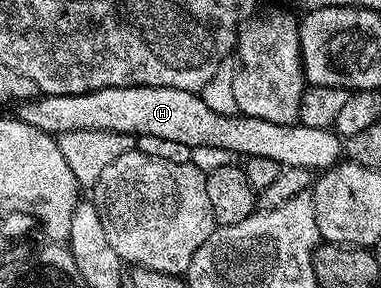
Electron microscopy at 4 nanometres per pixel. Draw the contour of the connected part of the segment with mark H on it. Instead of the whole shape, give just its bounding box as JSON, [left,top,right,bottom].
[17,86,345,172]

